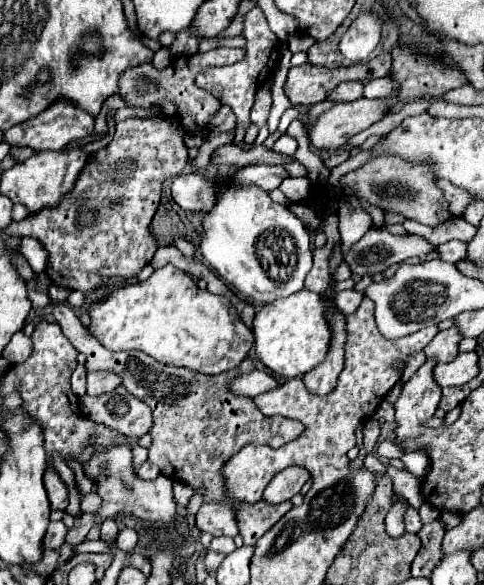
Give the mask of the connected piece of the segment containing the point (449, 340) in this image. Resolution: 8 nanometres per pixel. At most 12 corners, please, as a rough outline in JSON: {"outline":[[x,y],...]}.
{"outline":[[455,327],[439,331],[425,347],[427,359],[449,363],[463,337]]}

